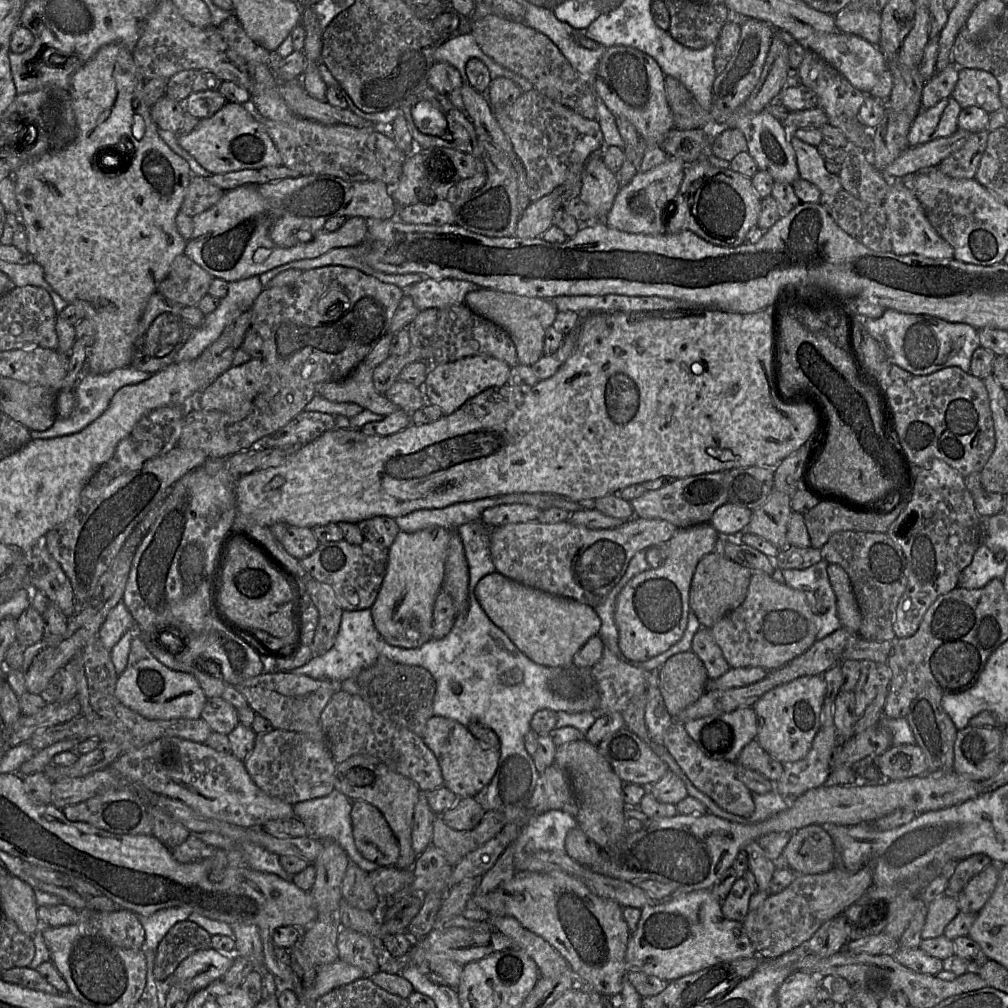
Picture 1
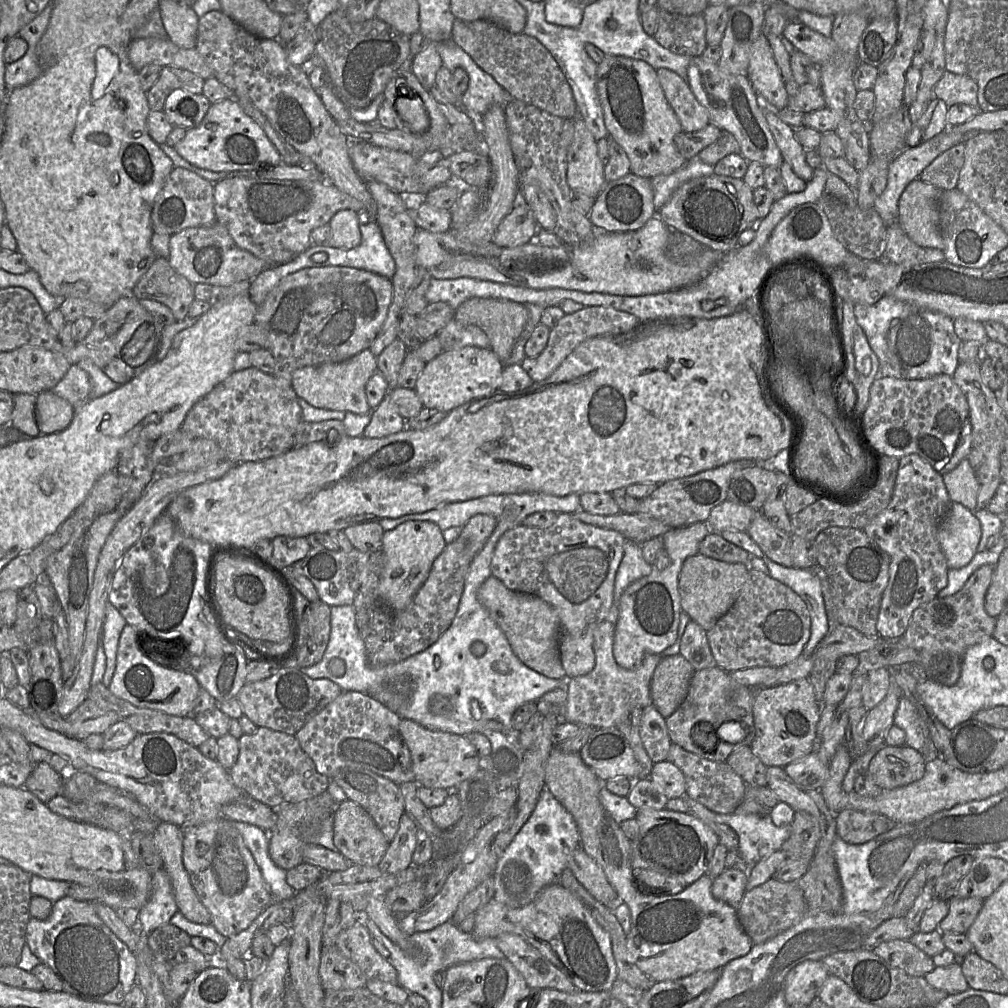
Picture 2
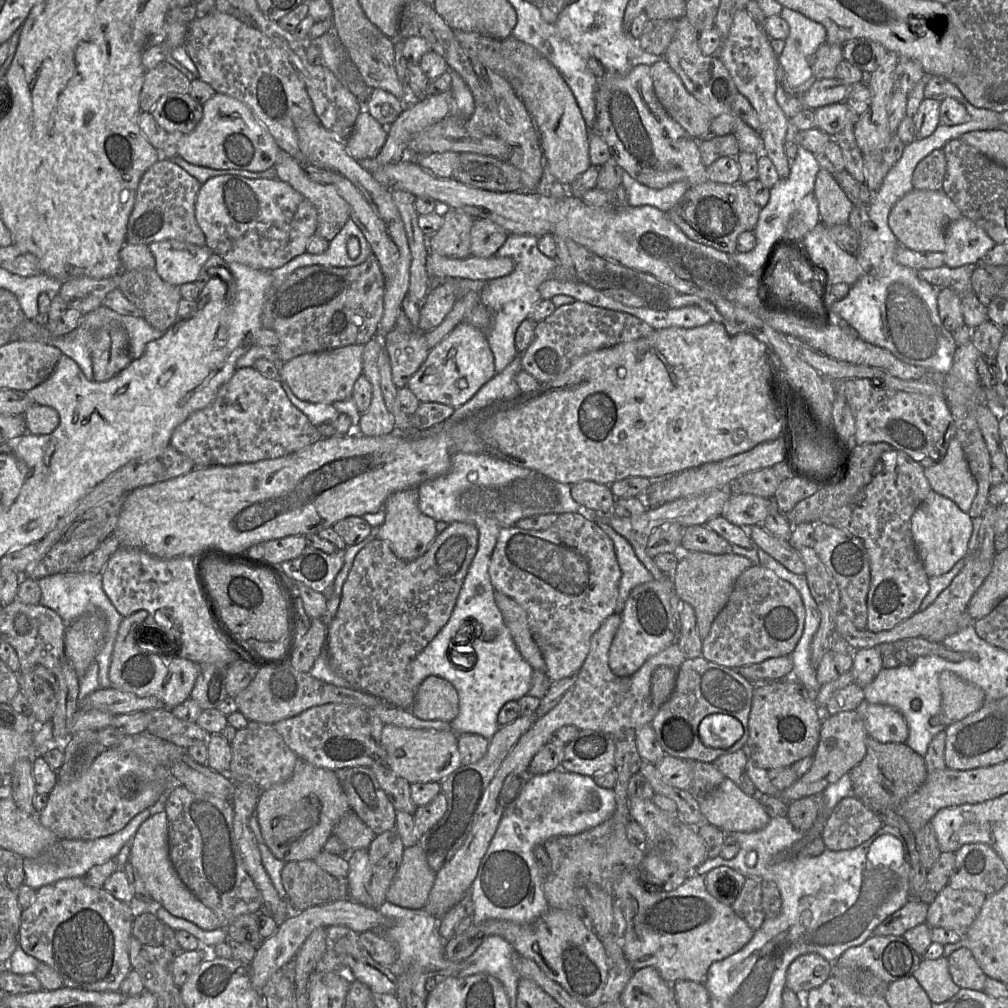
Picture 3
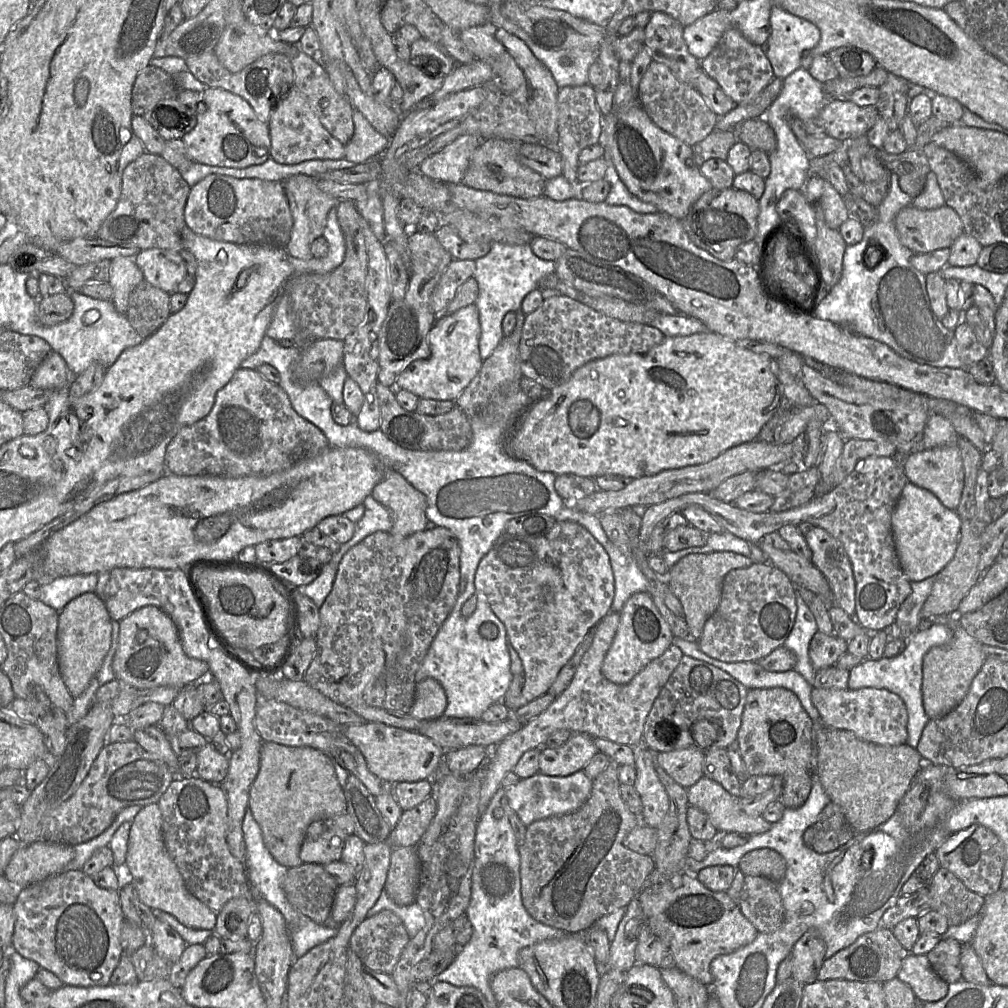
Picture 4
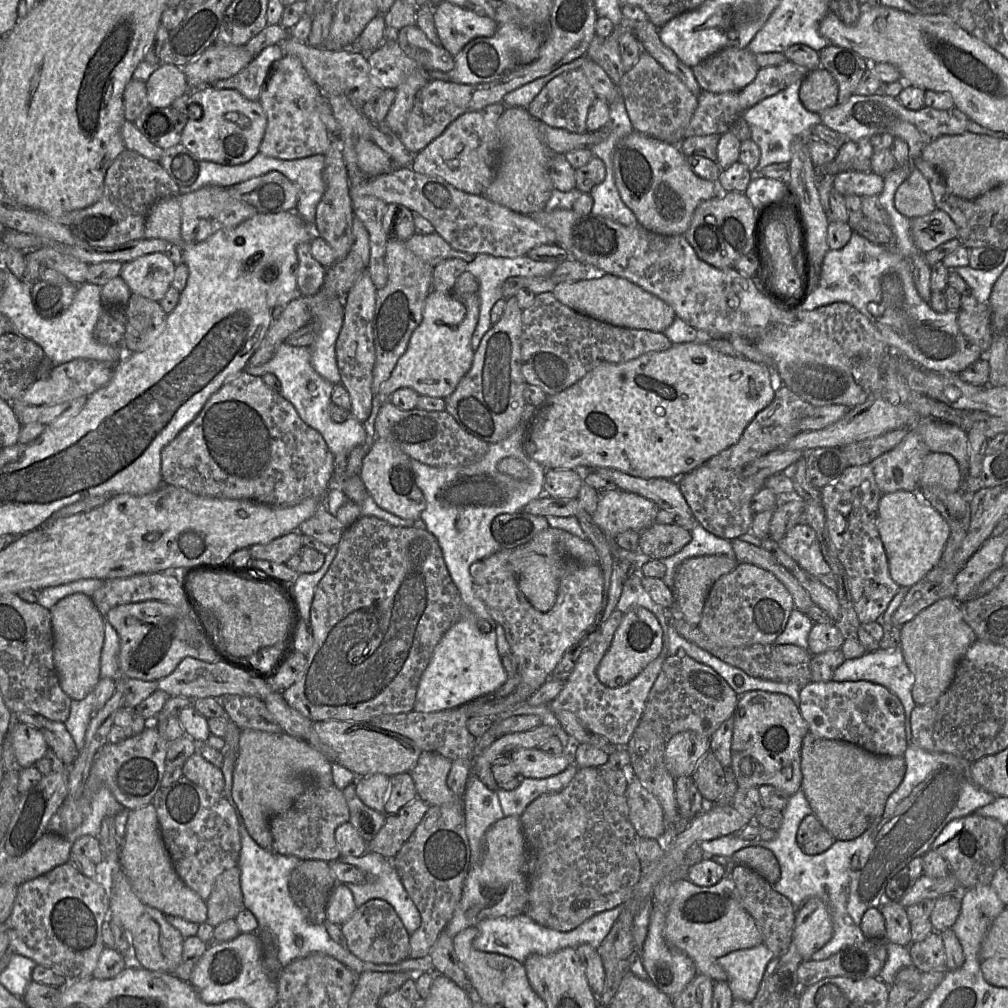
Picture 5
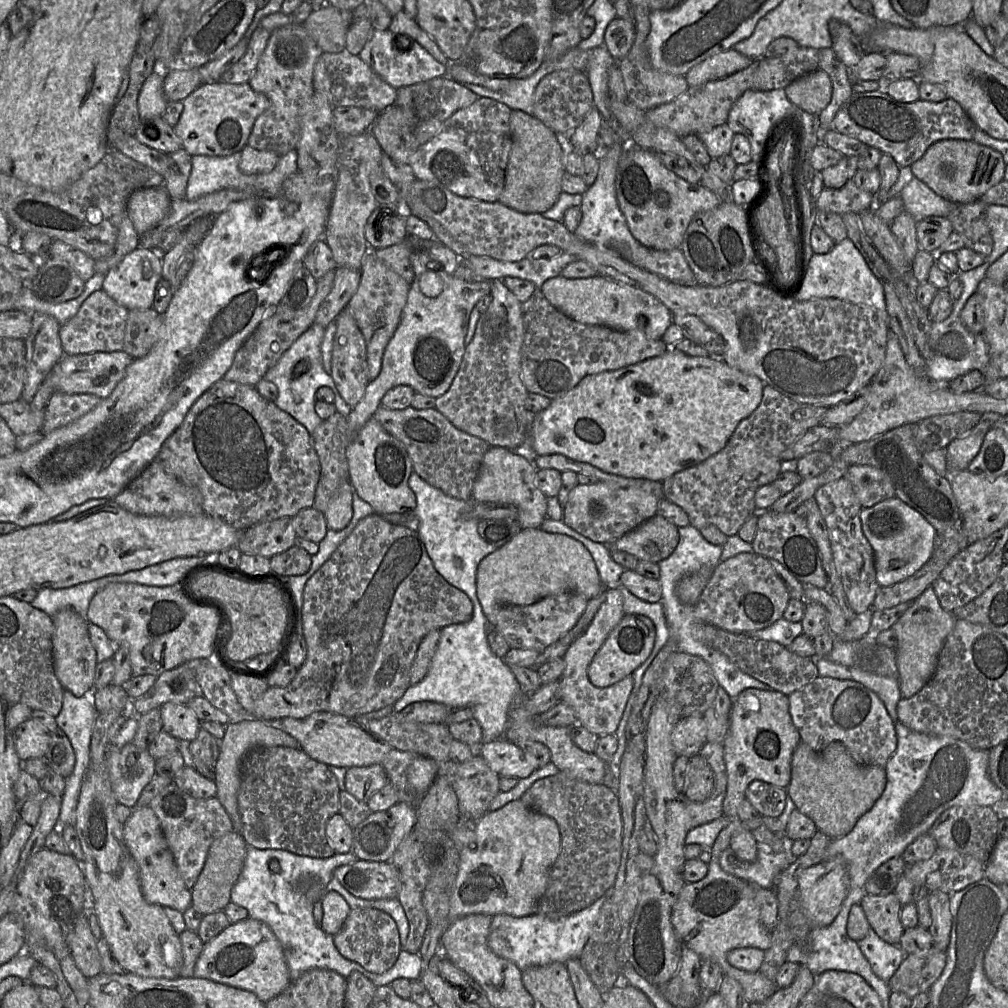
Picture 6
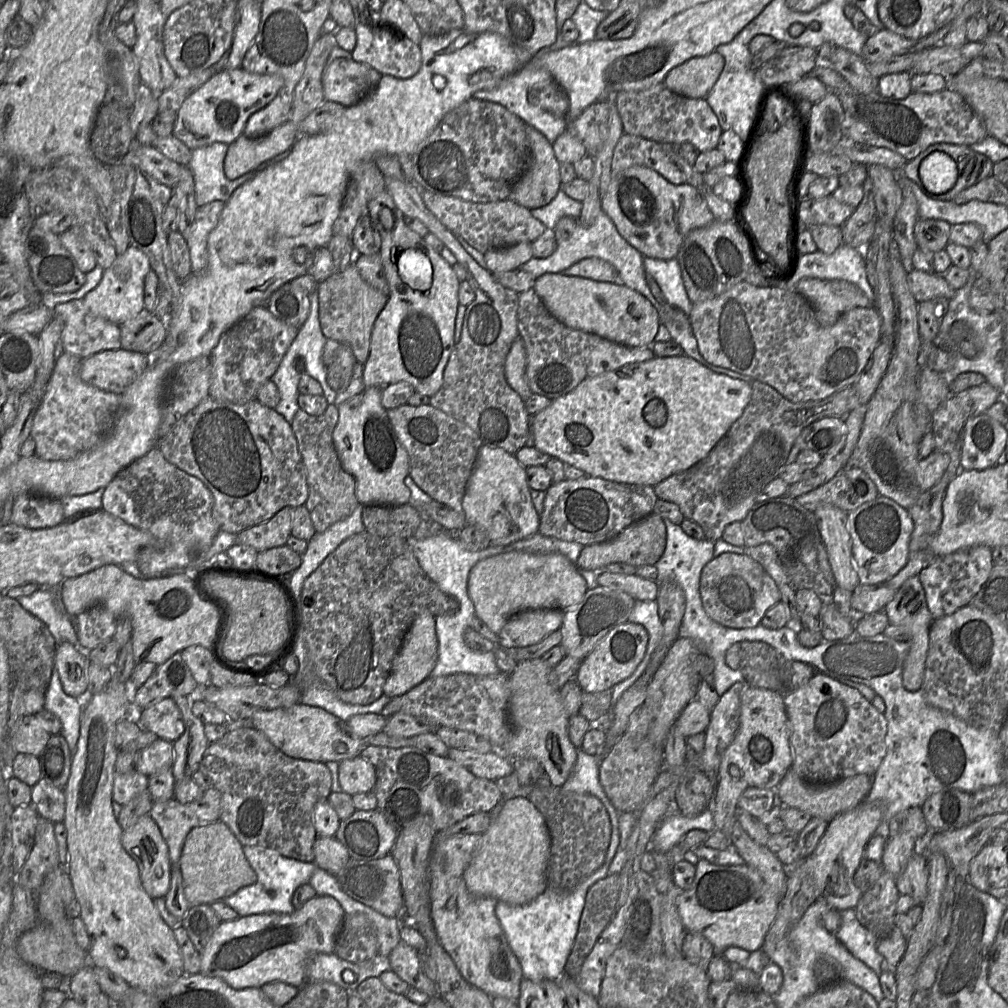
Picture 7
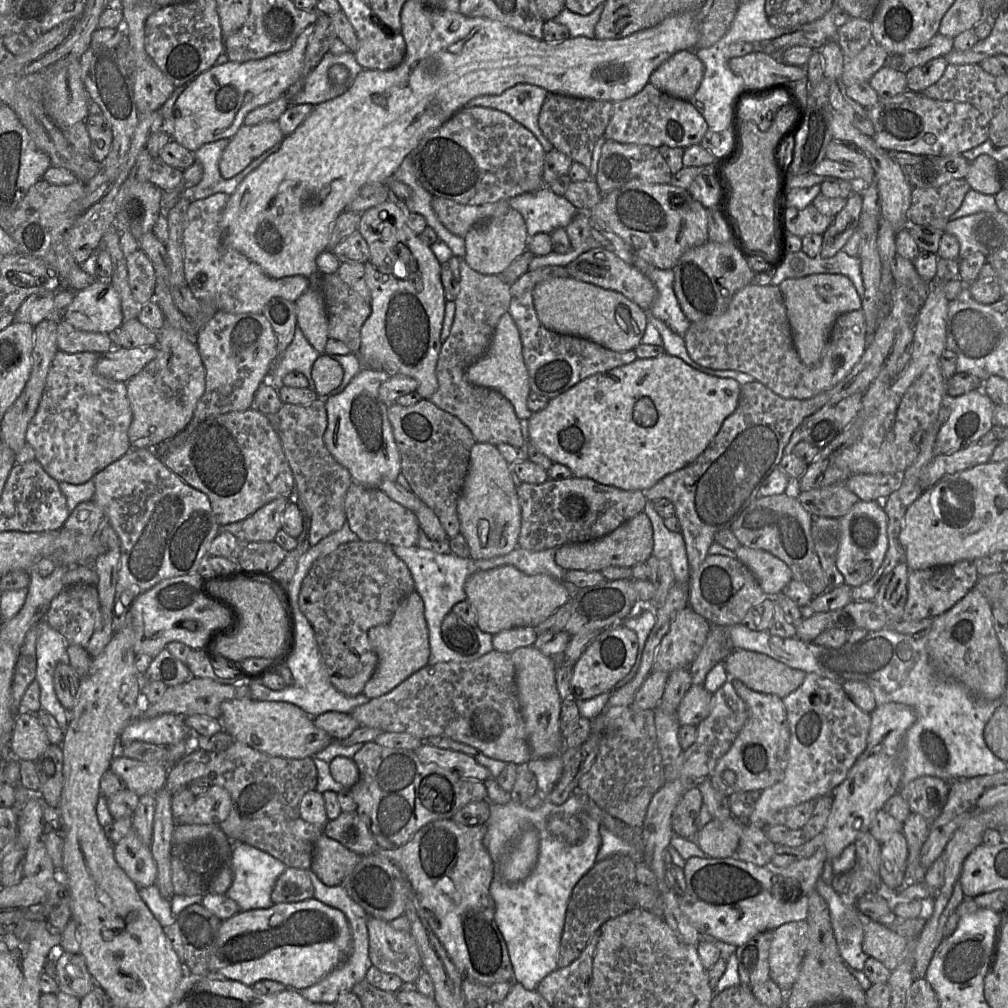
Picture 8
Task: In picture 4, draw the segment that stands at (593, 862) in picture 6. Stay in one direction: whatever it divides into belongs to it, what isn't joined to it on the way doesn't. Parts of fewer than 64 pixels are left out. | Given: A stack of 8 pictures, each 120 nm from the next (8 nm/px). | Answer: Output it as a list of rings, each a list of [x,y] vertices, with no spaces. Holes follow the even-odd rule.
[[[610,760],[604,771],[592,780],[590,796],[579,809],[531,823],[523,844],[519,845],[521,897],[525,909],[535,920],[565,933],[582,933],[603,916],[625,908],[639,895],[645,880],[655,869],[651,856],[634,852],[624,845],[626,836],[642,823],[621,797],[619,766]]]

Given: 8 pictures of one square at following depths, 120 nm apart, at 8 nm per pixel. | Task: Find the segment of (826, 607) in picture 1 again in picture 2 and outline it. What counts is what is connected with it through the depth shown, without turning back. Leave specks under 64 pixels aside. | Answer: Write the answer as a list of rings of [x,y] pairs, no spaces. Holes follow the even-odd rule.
[[[765,555],[762,560],[769,570],[770,577],[790,587],[807,604],[811,618],[811,630],[809,640],[801,655],[811,656],[816,646],[829,631],[818,577],[814,574],[812,569],[785,567],[770,560]]]

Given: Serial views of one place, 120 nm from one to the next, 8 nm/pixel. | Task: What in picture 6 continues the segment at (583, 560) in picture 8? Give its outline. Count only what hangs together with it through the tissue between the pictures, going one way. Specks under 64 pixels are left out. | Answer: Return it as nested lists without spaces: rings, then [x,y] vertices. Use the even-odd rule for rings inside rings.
[[[655,515],[653,518],[641,524],[633,531],[625,534],[613,544],[608,545],[610,551],[614,549],[629,553],[639,561],[658,563],[668,558],[679,542],[678,527],[666,518]]]

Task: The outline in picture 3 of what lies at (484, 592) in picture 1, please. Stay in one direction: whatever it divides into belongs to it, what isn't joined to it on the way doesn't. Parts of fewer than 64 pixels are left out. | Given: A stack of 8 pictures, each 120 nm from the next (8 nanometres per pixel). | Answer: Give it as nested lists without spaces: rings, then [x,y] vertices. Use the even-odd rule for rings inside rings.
[[[494,592],[494,600],[522,657],[534,670],[545,672],[546,664],[532,637],[525,609],[501,592]]]

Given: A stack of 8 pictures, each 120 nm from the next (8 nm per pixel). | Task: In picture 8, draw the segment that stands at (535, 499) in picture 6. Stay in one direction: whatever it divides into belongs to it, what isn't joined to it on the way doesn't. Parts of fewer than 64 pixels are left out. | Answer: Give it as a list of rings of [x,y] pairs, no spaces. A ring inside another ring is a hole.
[[[476,442],[470,453],[469,469],[458,500],[460,533],[470,548],[470,558],[487,560],[503,556],[518,547],[521,507],[517,495],[518,481],[511,465],[491,443]]]

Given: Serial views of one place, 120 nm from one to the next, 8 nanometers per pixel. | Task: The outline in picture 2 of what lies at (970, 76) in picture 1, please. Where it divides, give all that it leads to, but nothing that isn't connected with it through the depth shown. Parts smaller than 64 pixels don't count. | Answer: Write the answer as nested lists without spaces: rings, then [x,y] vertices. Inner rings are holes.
[[[945,71],[933,88],[933,96],[943,100],[949,107],[955,104],[978,106],[978,85],[966,76]]]

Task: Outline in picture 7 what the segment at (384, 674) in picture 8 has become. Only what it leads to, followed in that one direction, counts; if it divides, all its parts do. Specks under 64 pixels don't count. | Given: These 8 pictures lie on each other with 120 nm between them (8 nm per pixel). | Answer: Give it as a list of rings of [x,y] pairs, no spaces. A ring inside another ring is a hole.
[[[421,612],[404,636],[401,648],[393,659],[390,673],[383,686],[383,694],[391,698],[401,696],[428,678],[438,658],[435,617]]]

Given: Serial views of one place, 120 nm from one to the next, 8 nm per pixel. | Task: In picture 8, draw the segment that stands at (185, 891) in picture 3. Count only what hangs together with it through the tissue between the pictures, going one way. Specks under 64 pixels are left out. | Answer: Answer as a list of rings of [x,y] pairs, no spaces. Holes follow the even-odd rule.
[[[133,830],[114,845],[114,857],[139,888],[155,885],[157,865],[151,847],[144,844]]]

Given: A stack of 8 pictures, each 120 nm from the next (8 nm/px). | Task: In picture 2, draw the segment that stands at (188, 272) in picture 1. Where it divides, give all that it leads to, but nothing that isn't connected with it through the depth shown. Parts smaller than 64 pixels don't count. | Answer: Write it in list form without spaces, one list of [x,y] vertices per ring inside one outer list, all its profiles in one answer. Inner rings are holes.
[[[158,257],[139,279],[132,292],[138,299],[154,300],[167,306],[173,313],[177,321],[188,316],[189,307],[195,300],[194,284],[184,276],[177,273],[169,264],[167,258]]]

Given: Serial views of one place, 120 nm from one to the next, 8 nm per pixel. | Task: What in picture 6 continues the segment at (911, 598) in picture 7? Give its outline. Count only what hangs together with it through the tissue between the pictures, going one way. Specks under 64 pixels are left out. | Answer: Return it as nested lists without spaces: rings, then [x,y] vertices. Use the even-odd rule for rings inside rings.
[[[932,587],[926,588],[892,626],[898,638],[897,667],[902,698],[918,693],[932,678],[943,644],[953,630],[957,616],[945,610]]]

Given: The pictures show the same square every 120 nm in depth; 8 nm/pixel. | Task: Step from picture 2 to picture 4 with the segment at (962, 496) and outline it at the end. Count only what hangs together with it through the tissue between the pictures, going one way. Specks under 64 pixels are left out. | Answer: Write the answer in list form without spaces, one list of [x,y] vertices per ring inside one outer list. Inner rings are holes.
[[[958,444],[935,447],[910,454],[905,460],[904,471],[909,482],[930,491],[945,507],[956,511],[964,486],[963,461]]]

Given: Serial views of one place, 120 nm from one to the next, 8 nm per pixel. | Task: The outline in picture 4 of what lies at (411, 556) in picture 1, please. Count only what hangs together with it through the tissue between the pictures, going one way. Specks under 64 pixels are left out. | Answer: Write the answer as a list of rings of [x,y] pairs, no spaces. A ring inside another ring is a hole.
[[[387,468],[371,495],[390,512],[393,520],[390,530],[392,535],[406,537],[426,530],[426,497],[399,472]]]

